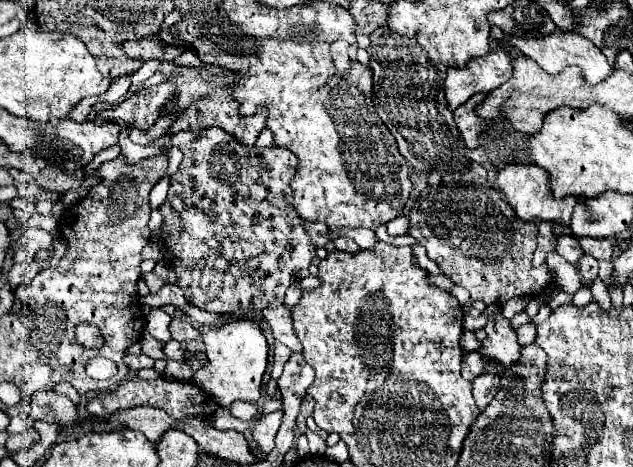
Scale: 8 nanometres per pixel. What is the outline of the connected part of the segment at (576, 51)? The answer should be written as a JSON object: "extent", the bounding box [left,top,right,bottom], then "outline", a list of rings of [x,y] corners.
{"extent":[503,30,613,84],"outline":[[[557,30],[557,32],[543,36],[543,38],[505,36],[503,40],[507,44],[513,44],[513,48],[517,48],[521,54],[531,56],[549,74],[556,75],[567,66],[577,66],[583,72],[585,84],[597,84],[597,82],[605,80],[607,76],[611,76],[611,70],[613,70],[613,66],[609,66],[603,52],[599,52],[599,48],[595,48],[595,44],[591,44],[589,40],[583,40],[583,36],[579,36],[579,34],[569,34],[569,32]]]}

